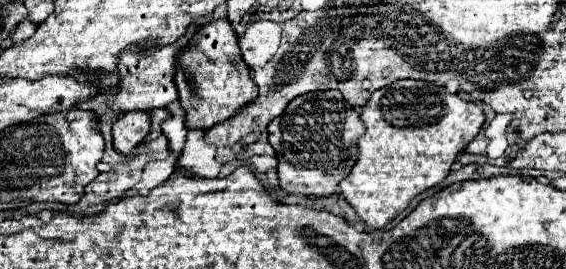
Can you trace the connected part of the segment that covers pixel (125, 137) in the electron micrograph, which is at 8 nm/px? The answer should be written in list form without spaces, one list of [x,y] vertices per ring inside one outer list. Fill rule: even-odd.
[[[126,112],[112,126],[112,146],[120,154],[130,154],[150,132],[150,116],[146,112]]]

